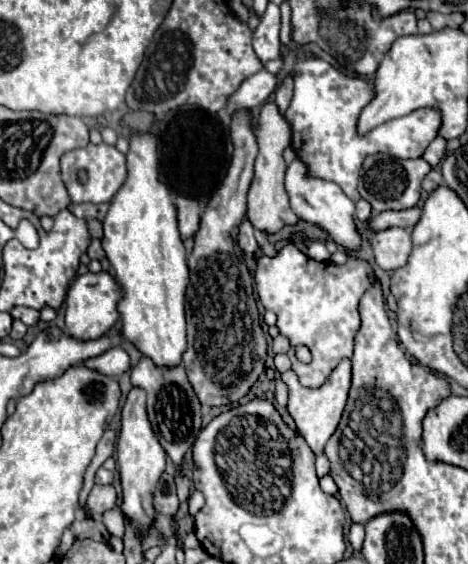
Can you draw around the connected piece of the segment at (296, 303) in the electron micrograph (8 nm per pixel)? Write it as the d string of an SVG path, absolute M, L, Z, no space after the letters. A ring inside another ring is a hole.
M287 243L275 257L265 253L257 257L255 283L263 307L277 315L279 333L291 343L287 355L293 363L295 375L299 375L299 381L305 387L321 387L339 361L351 359L353 355L355 335L361 323L359 299L377 283L373 267L359 257L347 257L343 265L331 261L319 263L299 251L297 245ZM297 345L307 345L311 349L313 361L309 365L297 361L293 351Z

